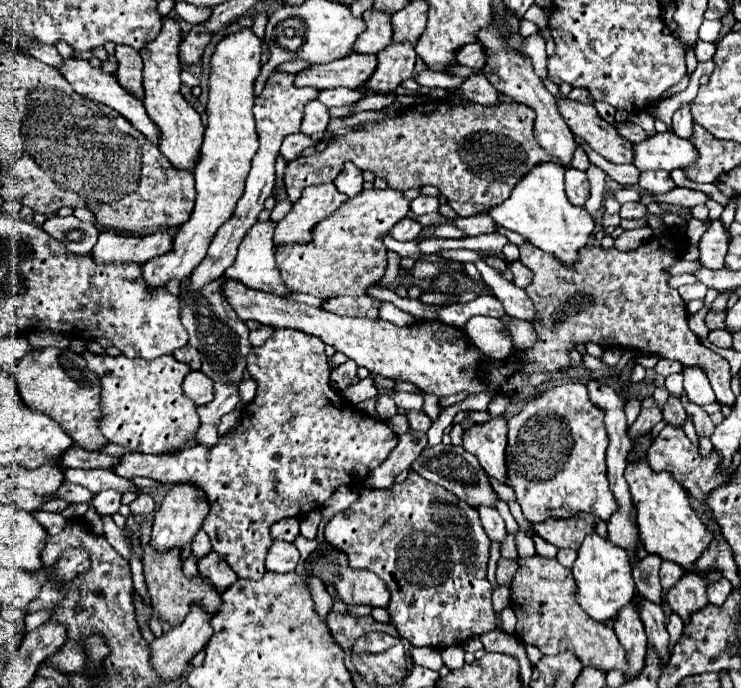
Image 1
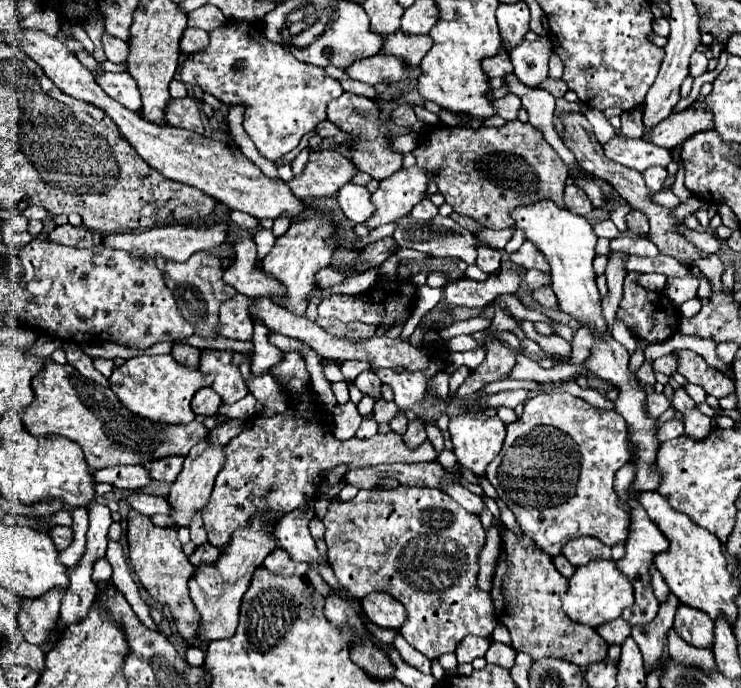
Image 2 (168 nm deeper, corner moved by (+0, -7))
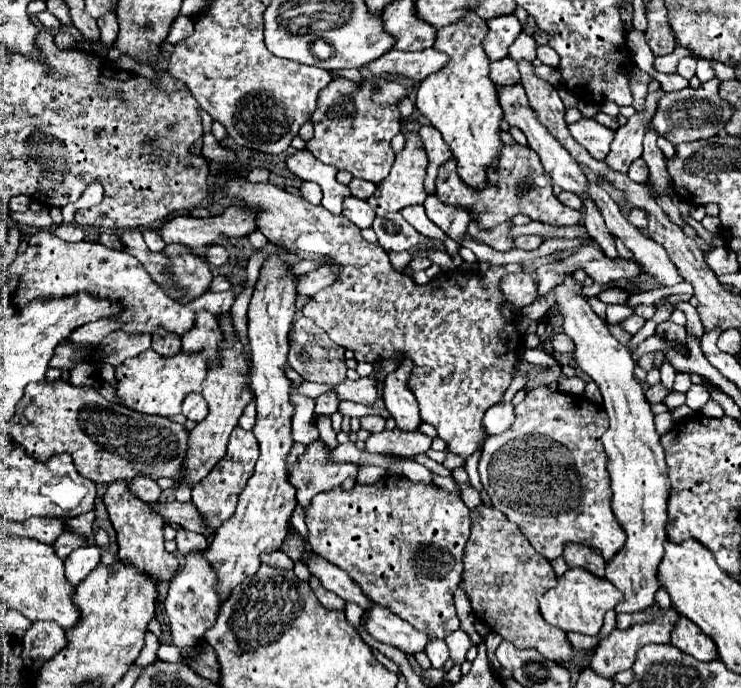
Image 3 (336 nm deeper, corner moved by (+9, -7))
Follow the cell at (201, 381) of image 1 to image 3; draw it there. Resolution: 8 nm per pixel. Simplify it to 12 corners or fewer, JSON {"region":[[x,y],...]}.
{"region":[[201,394],[183,400],[183,414],[201,422],[207,416],[207,402]]}

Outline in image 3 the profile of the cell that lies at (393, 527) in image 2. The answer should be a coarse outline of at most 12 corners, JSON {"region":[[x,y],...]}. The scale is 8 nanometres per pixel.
{"region":[[387,474],[333,488],[309,544],[429,642],[459,630],[471,510]]}

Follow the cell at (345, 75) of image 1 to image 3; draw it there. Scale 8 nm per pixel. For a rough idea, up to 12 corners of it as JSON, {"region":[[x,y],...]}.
{"region":[[435,48],[389,50],[367,64],[373,78],[425,80],[447,64]]}

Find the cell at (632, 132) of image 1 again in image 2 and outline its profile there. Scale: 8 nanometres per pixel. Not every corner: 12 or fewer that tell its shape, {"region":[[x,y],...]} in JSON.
{"region":[[698,98],[694,106],[672,112],[648,138],[674,148],[688,136],[712,130],[712,112]]}

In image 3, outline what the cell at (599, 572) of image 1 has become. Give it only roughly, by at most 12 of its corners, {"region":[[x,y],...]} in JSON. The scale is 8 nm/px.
{"region":[[571,568],[539,598],[549,624],[595,636],[623,594]]}

